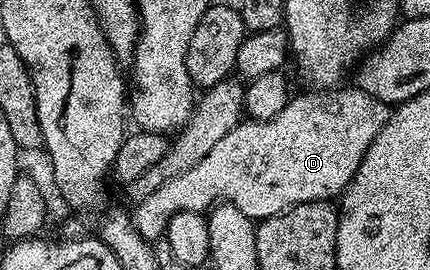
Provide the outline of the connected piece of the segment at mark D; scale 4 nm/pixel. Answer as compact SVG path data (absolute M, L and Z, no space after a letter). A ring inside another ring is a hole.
M336 87L331 91L308 91L301 97L293 96L282 107L280 114L269 121L241 120L194 167L182 171L174 179L170 179L154 195L146 195L146 199L135 202L134 228L149 243L163 238L168 232L170 219L178 215L178 211L194 211L204 213L217 203L227 203L238 207L247 217L263 219L284 213L303 201L332 201L339 198L354 179L370 143L382 131L389 119L390 107L385 101L355 87Z

